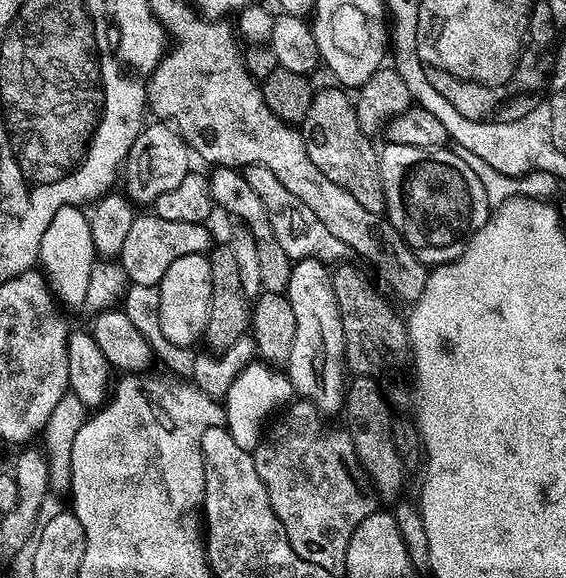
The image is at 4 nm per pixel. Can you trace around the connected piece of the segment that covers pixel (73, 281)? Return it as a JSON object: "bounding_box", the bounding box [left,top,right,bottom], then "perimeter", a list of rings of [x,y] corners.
{"bounding_box":[39,205,96,308],"perimeter":[[[66,205],[58,209],[41,236],[39,264],[55,300],[63,306],[81,308],[87,299],[88,278],[96,260],[89,216],[79,207]]]}

